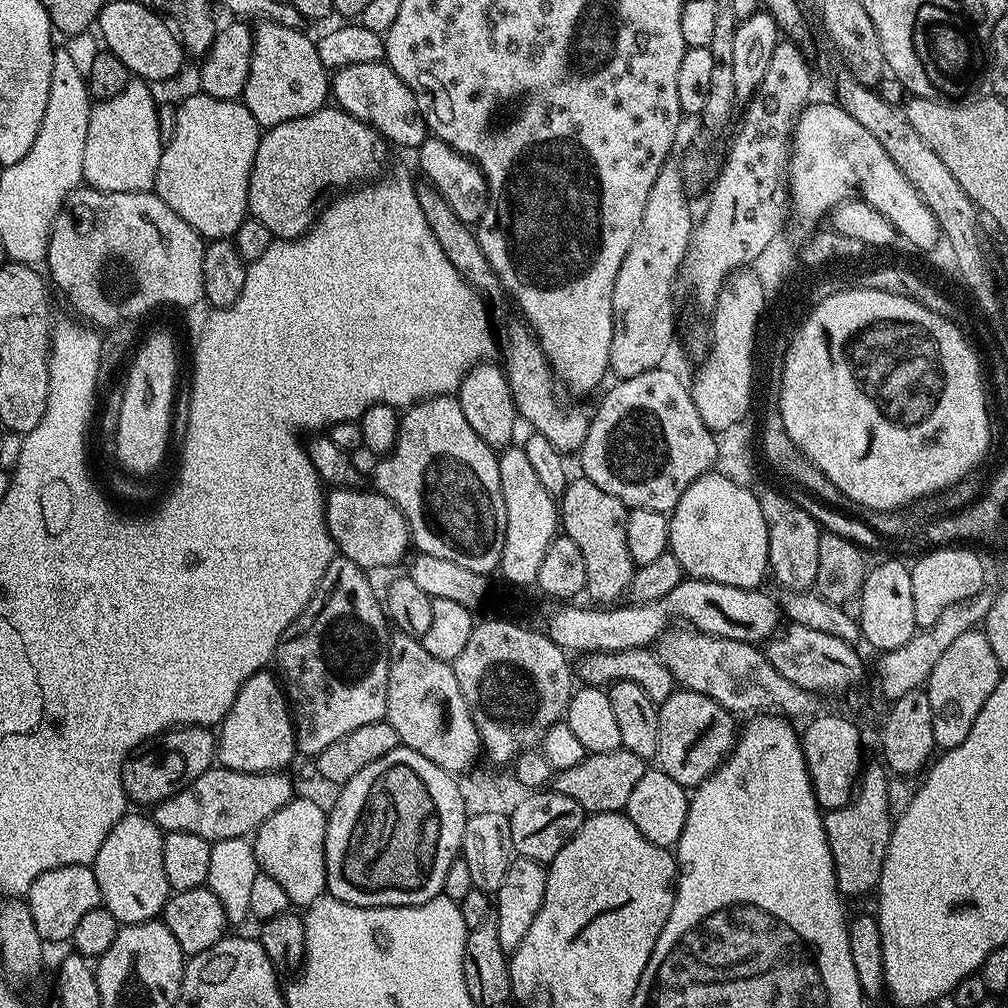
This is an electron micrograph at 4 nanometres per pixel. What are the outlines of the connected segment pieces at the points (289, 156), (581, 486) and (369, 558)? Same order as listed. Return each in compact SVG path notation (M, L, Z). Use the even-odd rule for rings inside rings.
M325 106L314 114L306 114L269 128L260 137L258 150L254 154L254 166L250 170L248 216L262 222L262 226L266 226L266 230L270 230L272 237L277 240L297 240L316 223L316 217L322 211L320 199L331 188L344 190L357 182L368 182L381 175L384 148L386 144L379 132L335 106Z
M583 474L569 479L566 490L558 497L558 524L563 535L574 538L574 543L578 545L578 550L582 550L582 558L586 562L586 592L592 595L597 605L608 606L619 596L623 597L627 593L628 587L632 585L632 573L634 565L630 558L630 550L626 547L626 522L628 521L629 509L618 498L611 494L606 494L606 490L601 490L594 486Z
M356 486L332 488L327 493L324 501L324 517L326 518L326 526L330 530L330 538L336 541L339 555L344 556L350 562L354 562L360 568L365 570L392 568L404 555L407 557L410 552L410 533L406 518L400 513L398 506L394 506L394 502L390 502L390 498L386 498L381 492L375 490L359 492L358 489L359 487Z

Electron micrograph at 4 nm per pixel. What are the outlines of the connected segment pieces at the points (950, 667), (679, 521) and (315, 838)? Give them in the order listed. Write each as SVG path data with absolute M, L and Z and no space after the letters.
M973 630L954 638L954 643L943 652L942 658L938 658L926 685L930 710L934 713L937 749L947 750L958 746L958 742L970 734L970 726L974 726L978 710L982 710L986 698L994 694L994 686L998 686L1001 675L1000 663L998 658L994 658L994 649L984 631Z
M718 470L703 472L686 486L682 498L678 498L678 506L674 506L668 516L668 546L689 577L739 588L760 588L763 585L764 575L767 577L770 572L768 526L762 514L760 497L752 491L751 487L737 484Z
M294 798L282 810L278 810L254 833L254 845L259 871L270 874L274 882L286 890L289 905L310 906L325 895L328 887L326 878L326 826L328 817L312 800Z

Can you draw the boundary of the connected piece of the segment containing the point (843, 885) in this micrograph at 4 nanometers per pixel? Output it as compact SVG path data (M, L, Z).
M869 763L863 769L852 801L841 808L824 812L824 829L834 858L836 887L841 897L864 896L880 883L882 862L888 853L894 817L890 814L890 802L886 802L886 786L890 776L883 763Z

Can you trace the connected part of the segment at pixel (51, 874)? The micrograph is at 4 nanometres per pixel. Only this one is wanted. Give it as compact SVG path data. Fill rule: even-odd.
M67 864L54 870L46 870L38 874L38 878L30 886L26 893L26 903L32 911L41 940L71 941L78 922L90 911L101 907L98 878L94 878L91 867L86 864Z

